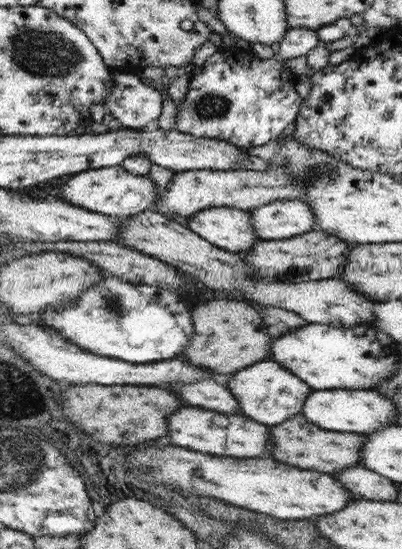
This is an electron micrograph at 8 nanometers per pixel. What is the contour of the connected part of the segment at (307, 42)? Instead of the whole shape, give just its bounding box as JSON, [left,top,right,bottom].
[274,28,321,61]

